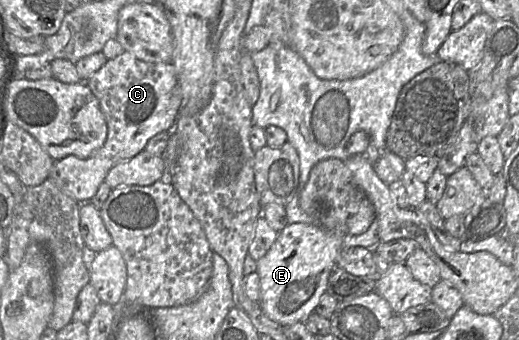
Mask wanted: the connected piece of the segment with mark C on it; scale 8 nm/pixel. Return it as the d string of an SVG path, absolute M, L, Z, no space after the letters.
M128 51L109 59L84 82L99 100L108 127L106 141L88 158L69 155L54 161L47 178L80 204L90 202L114 166L143 151L149 139L156 134L174 129L182 107L172 63L148 62Z

